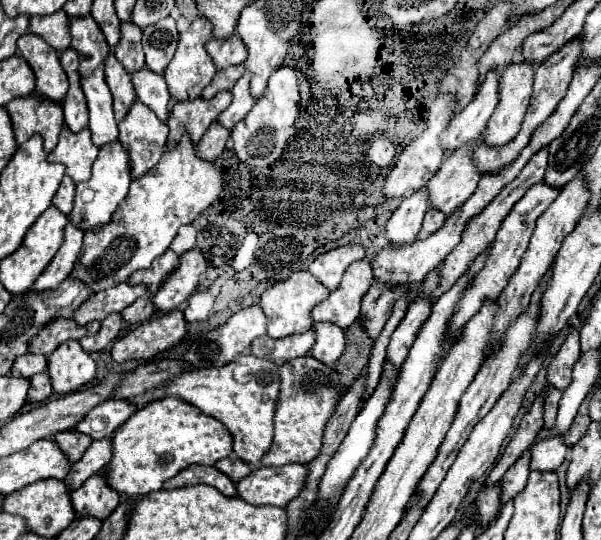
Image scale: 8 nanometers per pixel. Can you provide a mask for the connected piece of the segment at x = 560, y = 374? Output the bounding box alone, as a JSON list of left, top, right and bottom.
[547,330,581,390]

